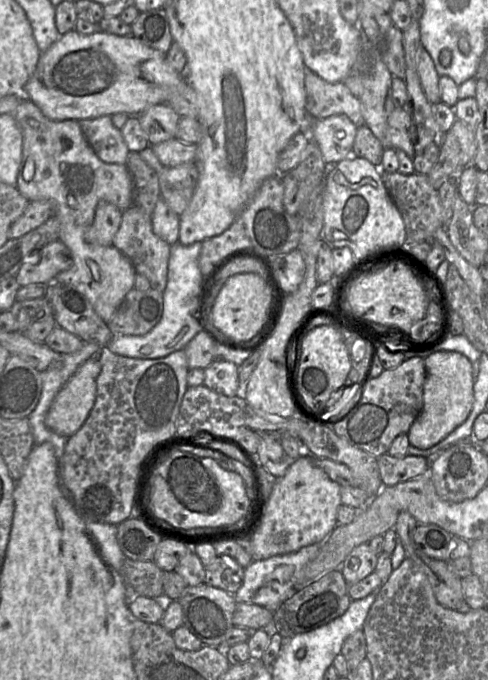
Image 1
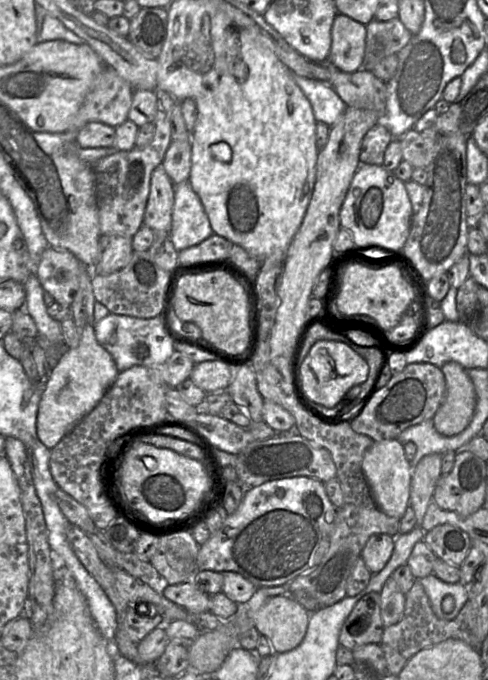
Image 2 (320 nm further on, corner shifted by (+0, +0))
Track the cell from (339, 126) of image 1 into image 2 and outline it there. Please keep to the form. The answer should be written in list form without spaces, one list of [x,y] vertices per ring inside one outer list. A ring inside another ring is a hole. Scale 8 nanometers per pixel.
[[[293,74],[295,83],[309,100],[317,122],[332,126],[346,111],[346,103],[326,82]]]

